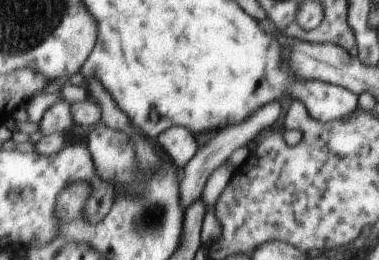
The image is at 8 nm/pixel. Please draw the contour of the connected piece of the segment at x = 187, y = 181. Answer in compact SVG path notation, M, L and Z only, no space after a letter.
M279 101L269 102L268 105L262 107L261 110L258 110L252 118L246 119L244 123L238 123L238 125L234 127L226 127L225 130L219 131L214 134L213 137L210 137L210 139L198 149L196 155L190 159L186 167L182 170L180 194L182 207L185 207L187 210L189 205L198 201L210 175L212 175L220 165L226 163L226 159L229 159L234 151L238 149L246 149L250 144L250 141L258 137L258 133L265 131L266 127L273 127L274 123L279 119L282 110Z

